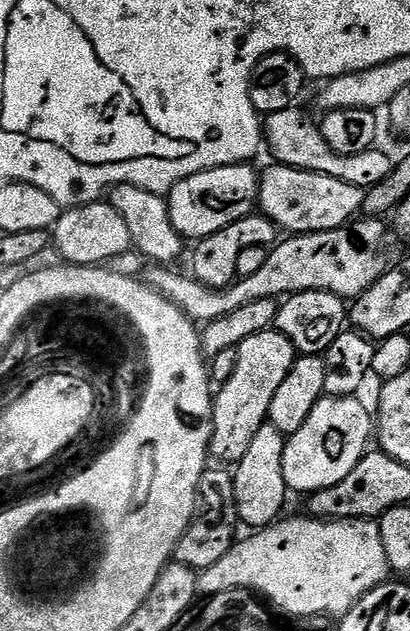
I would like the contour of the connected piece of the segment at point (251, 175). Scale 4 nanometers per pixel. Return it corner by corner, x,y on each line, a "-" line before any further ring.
248,164
238,166
219,166
213,170
203,170
197,174
186,176
166,195
166,201
170,208
170,222
185,240
199,240
206,236
214,236
214,232
222,232
222,228
230,228
238,220
242,220
247,214
257,209
260,197
260,174
252,171

